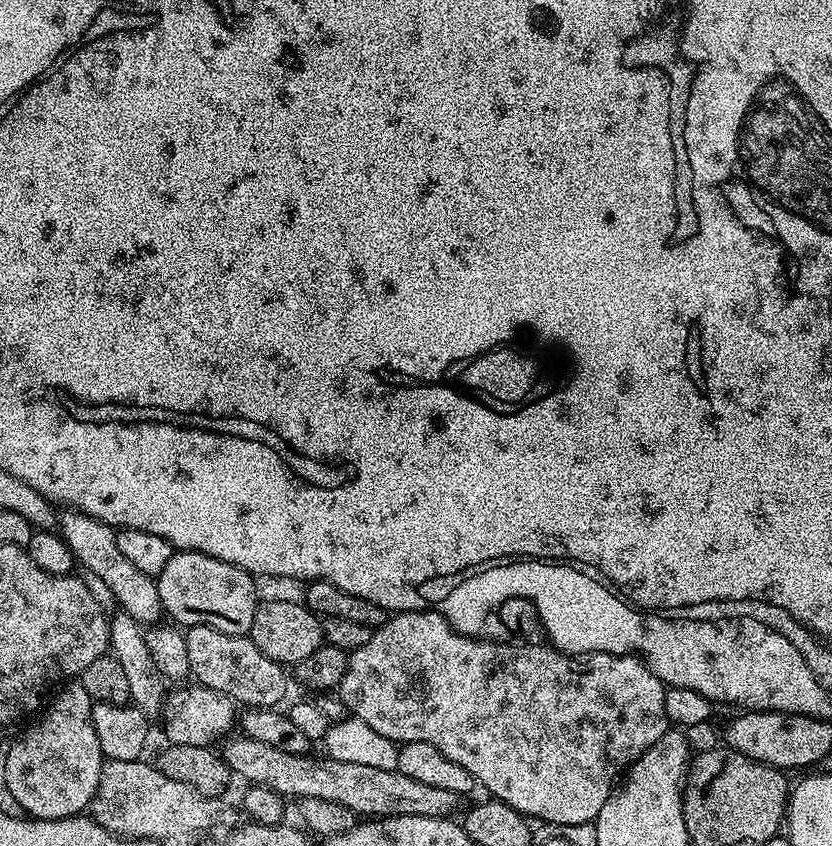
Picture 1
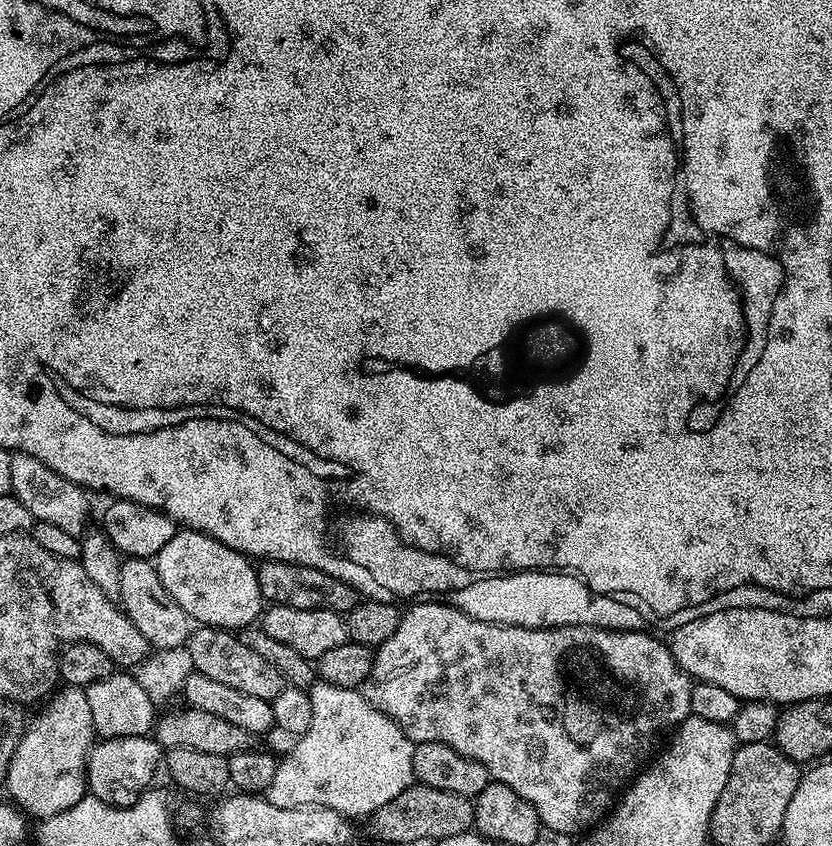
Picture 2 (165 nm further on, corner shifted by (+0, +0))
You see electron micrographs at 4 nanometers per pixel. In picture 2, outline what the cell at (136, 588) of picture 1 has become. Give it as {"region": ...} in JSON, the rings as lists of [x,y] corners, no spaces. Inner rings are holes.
{"region":[[[18,452],[13,455],[12,465],[10,466],[10,480],[12,482],[11,493],[22,502],[35,521],[53,523],[54,526],[62,526],[62,530],[67,530],[70,534],[83,537],[89,527],[89,493],[79,484],[74,484],[68,479],[62,478],[62,474],[50,470],[50,466],[38,462],[38,458],[34,458],[25,452]]]}

